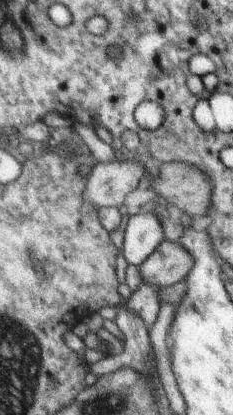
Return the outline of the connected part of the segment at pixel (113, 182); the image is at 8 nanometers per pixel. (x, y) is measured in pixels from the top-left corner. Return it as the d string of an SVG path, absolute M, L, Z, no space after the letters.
M136 156L119 161L96 162L86 176L82 193L85 202L101 207L118 208L127 193L136 189L142 177L148 177Z

